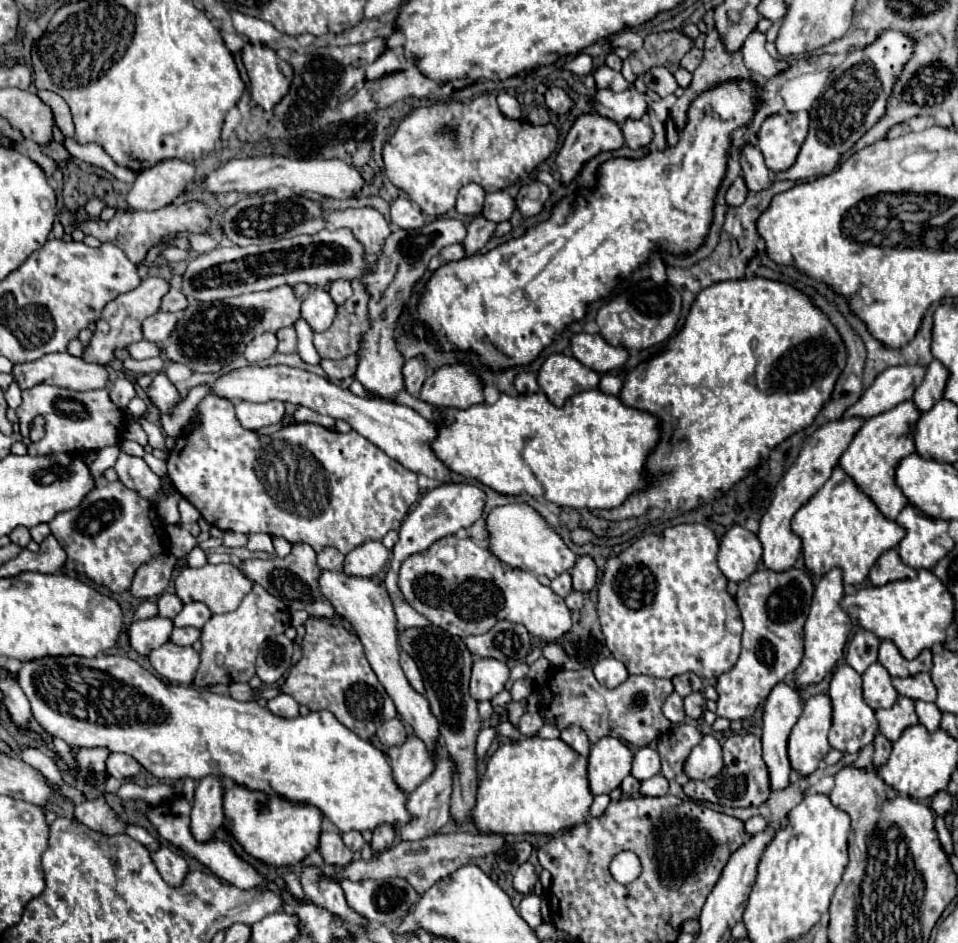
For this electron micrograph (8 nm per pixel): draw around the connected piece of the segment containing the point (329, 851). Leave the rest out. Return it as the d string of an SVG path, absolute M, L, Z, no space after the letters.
M323 832L321 834L319 852L321 852L325 864L339 866L339 868L347 866L353 860L353 852L349 848L345 848L341 836L335 834L335 832Z

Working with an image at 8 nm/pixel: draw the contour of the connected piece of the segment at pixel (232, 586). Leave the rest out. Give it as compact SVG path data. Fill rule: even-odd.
M205 564L201 568L183 568L175 580L177 596L187 602L205 602L213 614L225 614L239 606L243 596L251 590L253 582L241 574L241 568L235 564Z

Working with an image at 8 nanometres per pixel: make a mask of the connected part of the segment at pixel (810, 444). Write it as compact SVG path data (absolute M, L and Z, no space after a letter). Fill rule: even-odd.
M841 418L841 420L835 420L835 422L821 426L809 438L805 438L805 444L801 448L799 458L783 474L781 482L775 488L775 496L771 500L771 506L767 508L767 512L763 514L763 518L759 522L757 538L763 544L763 564L767 570L789 570L789 568L793 568L797 556L801 554L801 540L791 532L791 518L829 480L833 468L839 462L839 456L847 450L849 442L853 440L853 436L861 428L861 424L863 424L861 418L847 418L847 420Z

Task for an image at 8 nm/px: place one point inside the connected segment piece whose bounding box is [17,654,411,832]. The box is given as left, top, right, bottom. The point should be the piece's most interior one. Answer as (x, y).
(174, 732)

